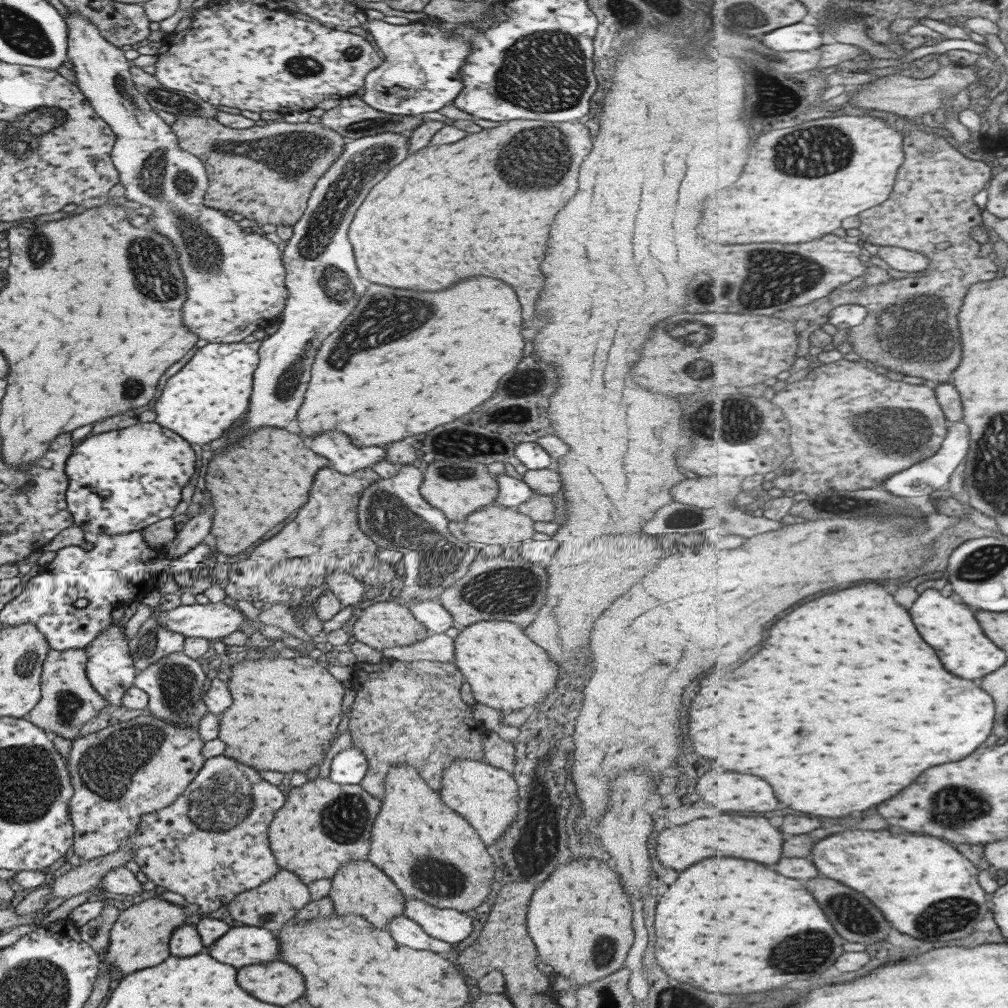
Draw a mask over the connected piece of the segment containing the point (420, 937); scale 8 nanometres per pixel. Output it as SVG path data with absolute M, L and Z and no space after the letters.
M403 915L393 916L385 930L398 945L407 948L427 950L444 956L451 950L448 942L429 936L415 921Z

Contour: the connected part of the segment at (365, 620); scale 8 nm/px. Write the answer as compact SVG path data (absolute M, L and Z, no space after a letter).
M390 599L372 603L364 609L357 610L355 615L356 620L353 621L351 629L355 640L378 651L383 648L395 648L395 646L409 646L413 642L427 638L430 634L423 624L411 615L407 606L397 604Z

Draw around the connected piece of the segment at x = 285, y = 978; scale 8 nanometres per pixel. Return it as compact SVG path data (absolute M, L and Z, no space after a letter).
M285 962L253 964L247 968L239 968L237 984L257 1000L277 1006L287 1006L289 1002L297 1000L305 990L301 974Z

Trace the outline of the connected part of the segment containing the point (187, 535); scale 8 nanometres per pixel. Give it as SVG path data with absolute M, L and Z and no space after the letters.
M200 507L197 514L189 518L176 532L175 538L167 544L165 551L169 557L183 555L209 534L209 528L211 528L211 508Z

